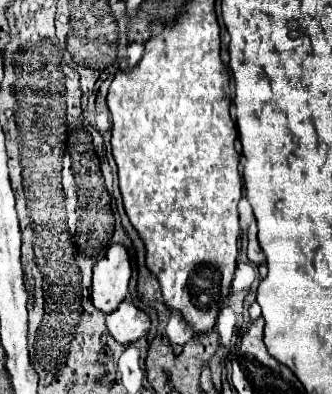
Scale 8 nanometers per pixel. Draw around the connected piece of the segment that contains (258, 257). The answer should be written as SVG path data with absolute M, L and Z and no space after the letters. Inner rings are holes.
M254 229L250 231L248 239L250 239L250 241L248 241L248 257L250 257L250 261L254 261L254 263L262 263L262 261L264 261L264 253L262 253L262 249L260 249L258 241L256 241Z

